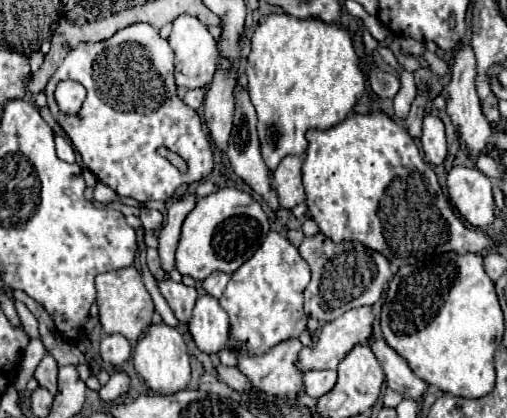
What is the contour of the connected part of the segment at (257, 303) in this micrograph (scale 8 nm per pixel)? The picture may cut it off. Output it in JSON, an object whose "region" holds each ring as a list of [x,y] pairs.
{"region":[[[271,231],[261,243],[259,251],[243,263],[229,279],[219,303],[231,321],[229,345],[245,347],[247,355],[263,355],[287,339],[299,337],[307,329],[307,315],[303,311],[303,291],[311,279],[307,261],[291,241]]]}

